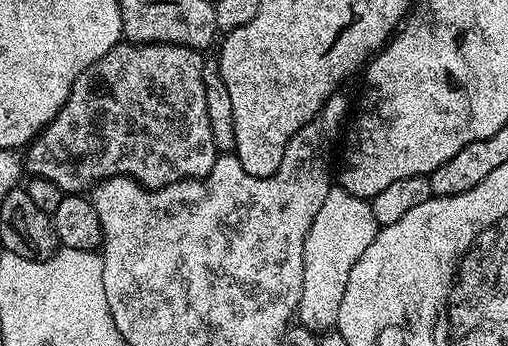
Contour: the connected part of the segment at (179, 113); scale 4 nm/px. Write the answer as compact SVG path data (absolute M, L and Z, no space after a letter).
M118 43L115 47L111 47L111 51L107 51L107 55L103 55L103 59L91 63L91 67L87 67L87 71L83 71L83 75L79 75L79 79L75 79L75 83L71 87L71 95L67 95L67 103L59 111L59 115L55 115L55 119L51 119L49 126L34 141L29 142L23 153L24 172L55 183L55 187L59 187L62 194L65 195L84 194L107 177L129 177L132 181L138 181L140 185L144 185L146 189L167 187L171 183L180 181L204 179L211 171L211 167L215 167L219 156L215 141L211 139L211 121L207 119L207 95L203 87L204 66L205 62L198 50L188 49L182 45Z

